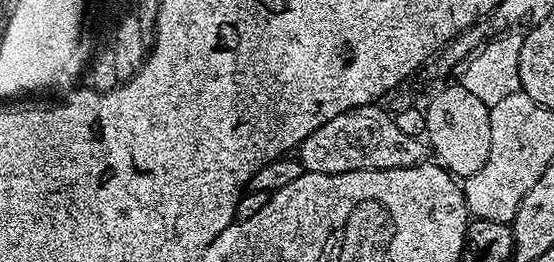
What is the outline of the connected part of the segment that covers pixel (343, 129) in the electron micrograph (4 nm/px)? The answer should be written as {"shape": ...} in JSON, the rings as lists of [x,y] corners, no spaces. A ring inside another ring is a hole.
{"shape":[[[377,104],[355,107],[336,115],[335,118],[328,119],[297,147],[297,159],[305,170],[319,174],[349,173],[359,169],[401,169],[426,163],[430,156],[431,149],[424,139],[400,132],[393,116],[389,112],[387,114]]]}

